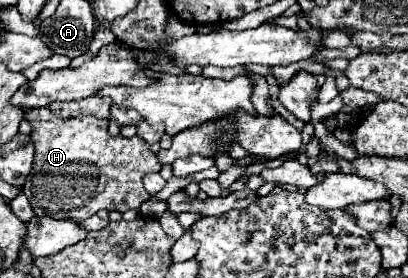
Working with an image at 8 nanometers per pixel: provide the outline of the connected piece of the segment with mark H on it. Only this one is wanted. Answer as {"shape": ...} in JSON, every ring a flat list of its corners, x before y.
{"shape":[[45,107,25,113,25,119,33,127,31,139,35,143,35,163,23,185,23,193,37,217,47,215,83,221,101,209,121,213,139,209,141,203,151,197,143,189,143,175,157,173,161,163,141,137,111,137,107,131,109,119,61,119]]}

